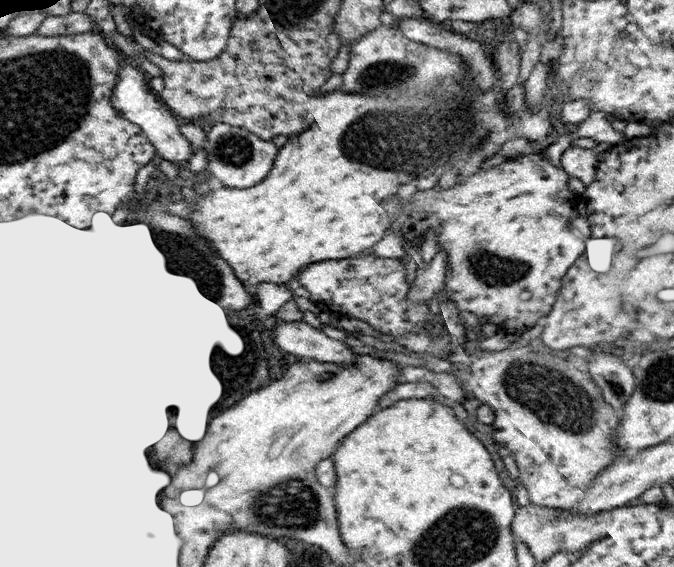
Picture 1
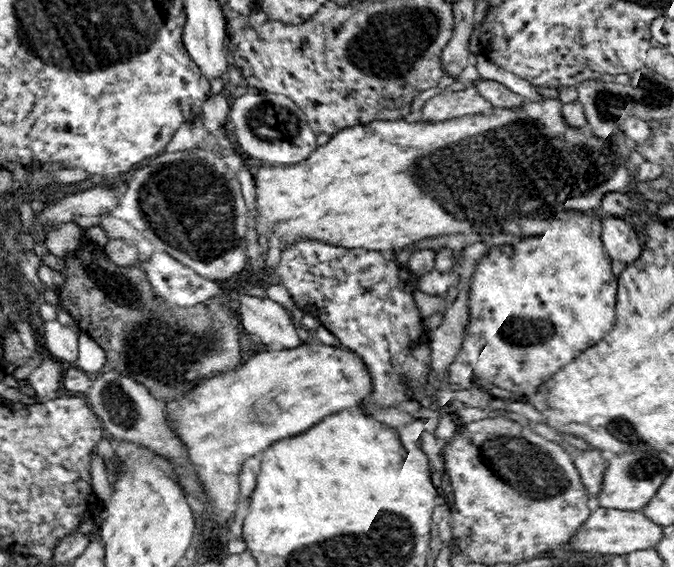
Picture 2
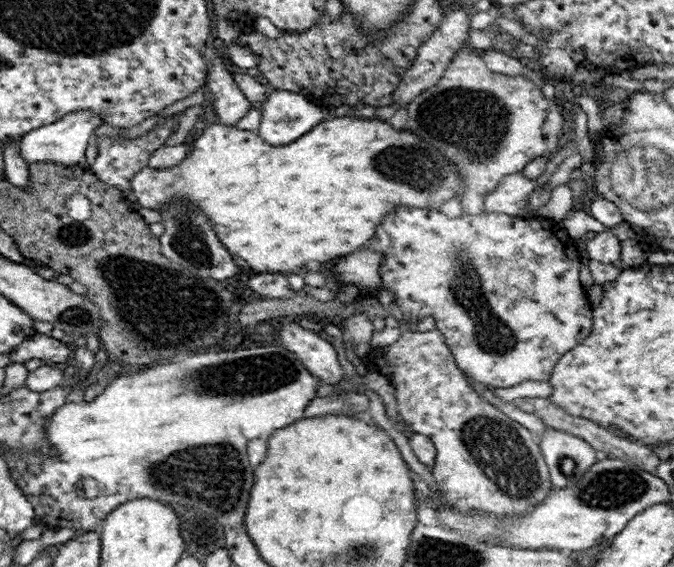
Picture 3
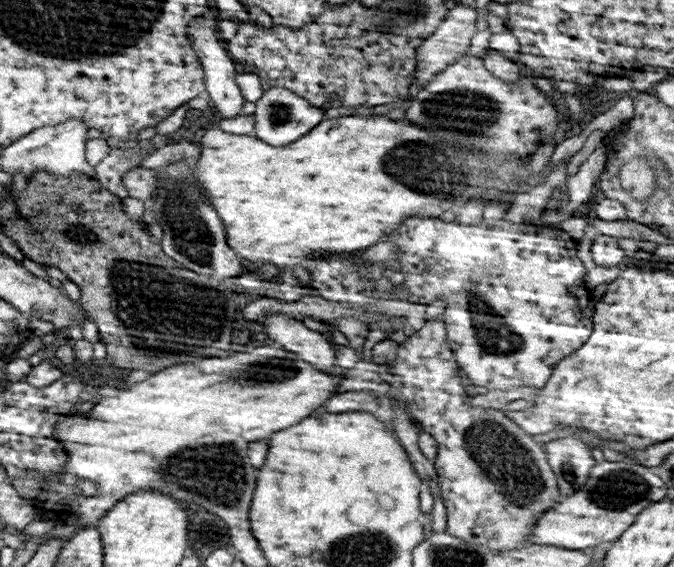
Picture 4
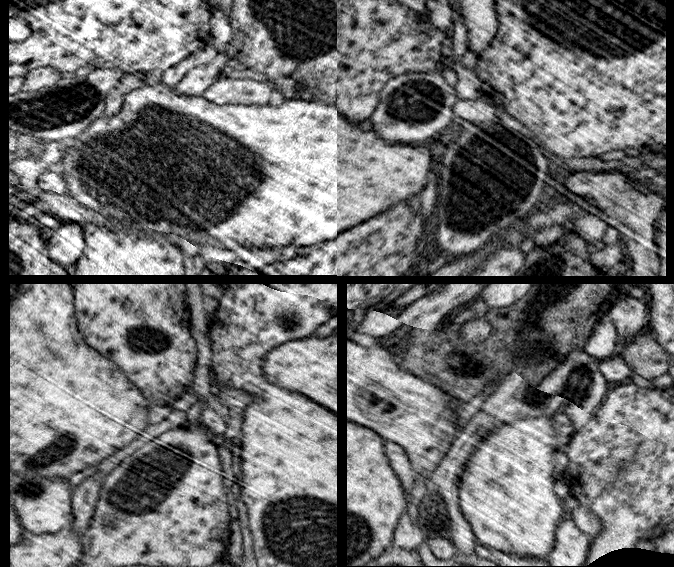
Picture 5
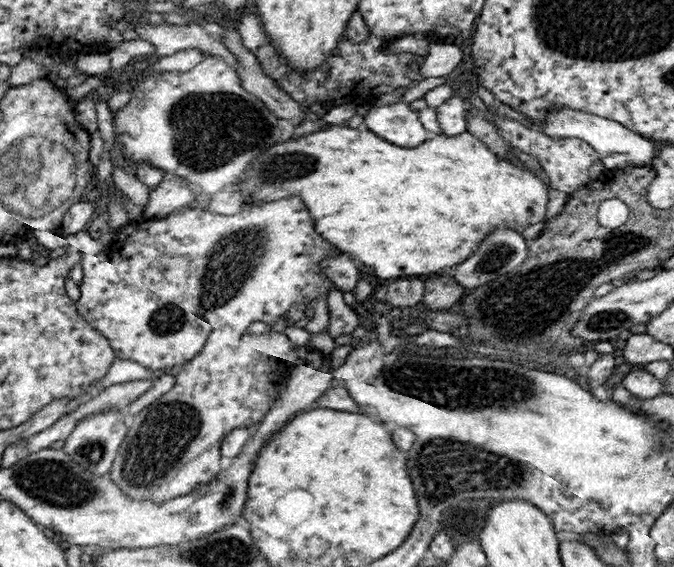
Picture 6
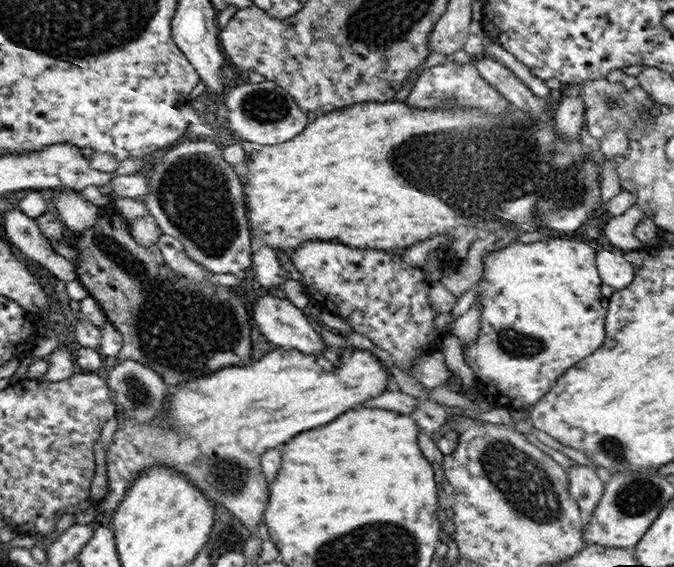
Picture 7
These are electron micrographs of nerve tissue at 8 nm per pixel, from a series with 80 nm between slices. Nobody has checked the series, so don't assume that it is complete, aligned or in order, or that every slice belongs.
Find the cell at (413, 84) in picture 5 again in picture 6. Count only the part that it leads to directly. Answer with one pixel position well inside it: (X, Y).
(397, 124)

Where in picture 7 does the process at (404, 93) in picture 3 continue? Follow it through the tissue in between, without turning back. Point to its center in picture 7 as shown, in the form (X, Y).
(451, 32)

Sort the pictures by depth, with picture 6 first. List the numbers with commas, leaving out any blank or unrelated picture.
6, 3, 4, 1, 7, 2, 5

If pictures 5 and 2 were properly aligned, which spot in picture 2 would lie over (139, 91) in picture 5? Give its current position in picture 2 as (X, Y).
(549, 96)

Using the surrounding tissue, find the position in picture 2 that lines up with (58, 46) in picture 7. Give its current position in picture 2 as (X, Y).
(70, 59)

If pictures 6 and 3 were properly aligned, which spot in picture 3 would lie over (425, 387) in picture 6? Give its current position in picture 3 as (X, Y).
(256, 380)

